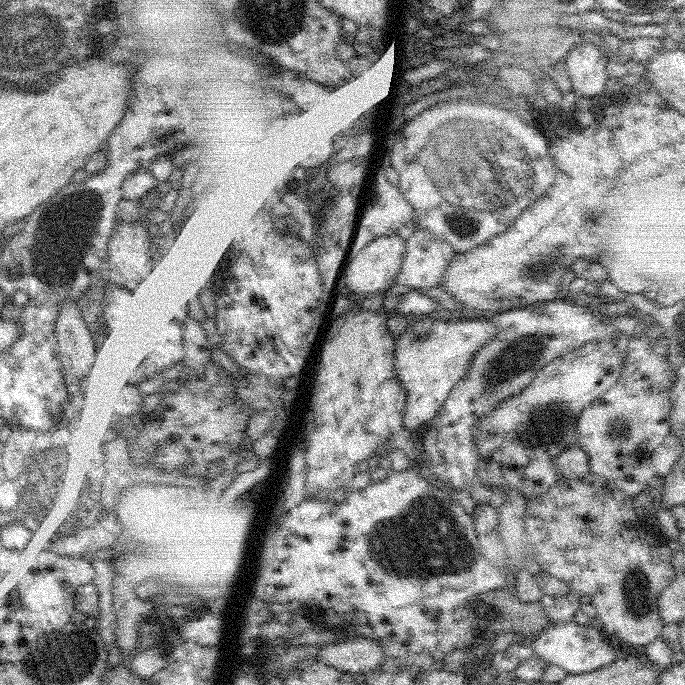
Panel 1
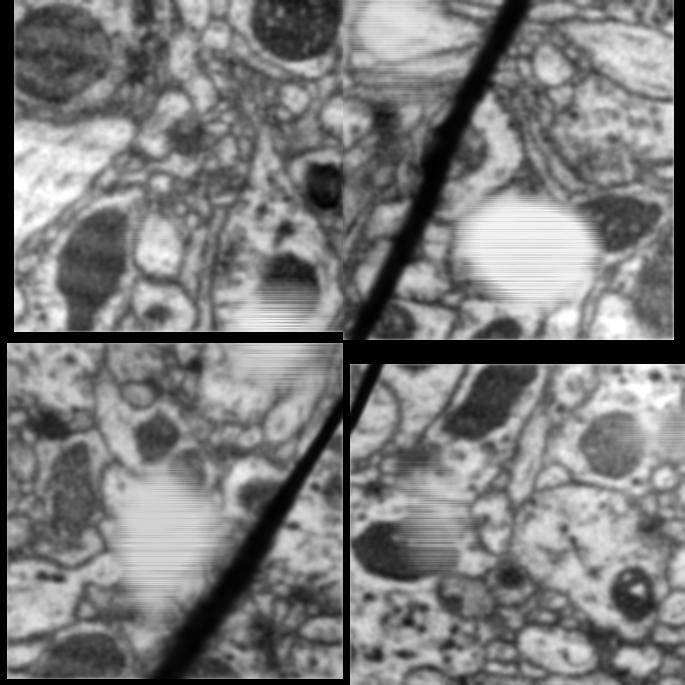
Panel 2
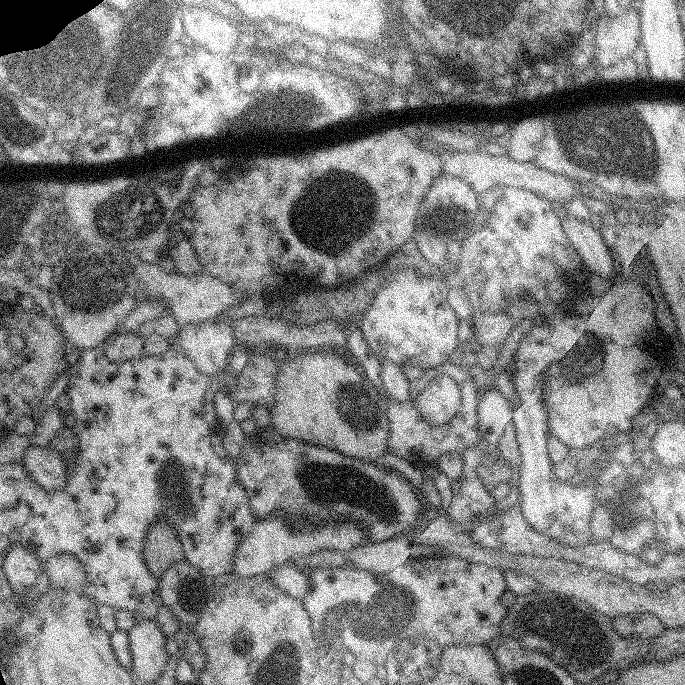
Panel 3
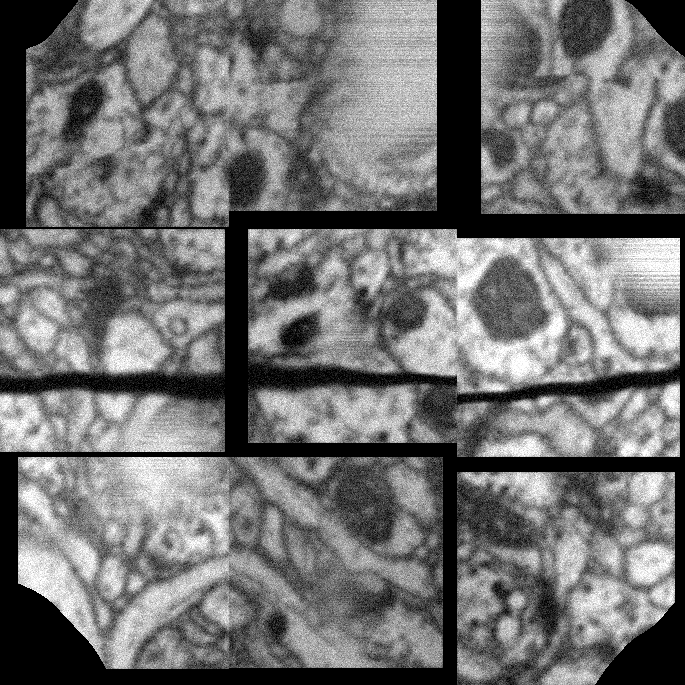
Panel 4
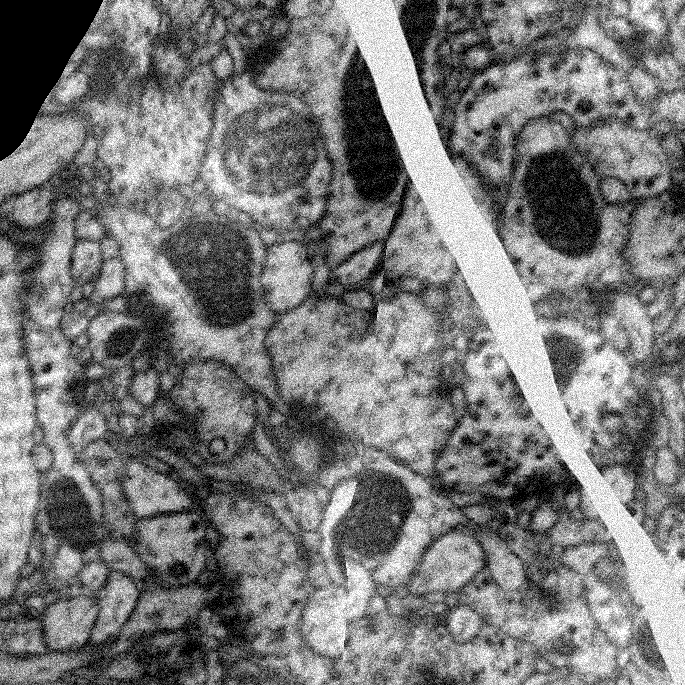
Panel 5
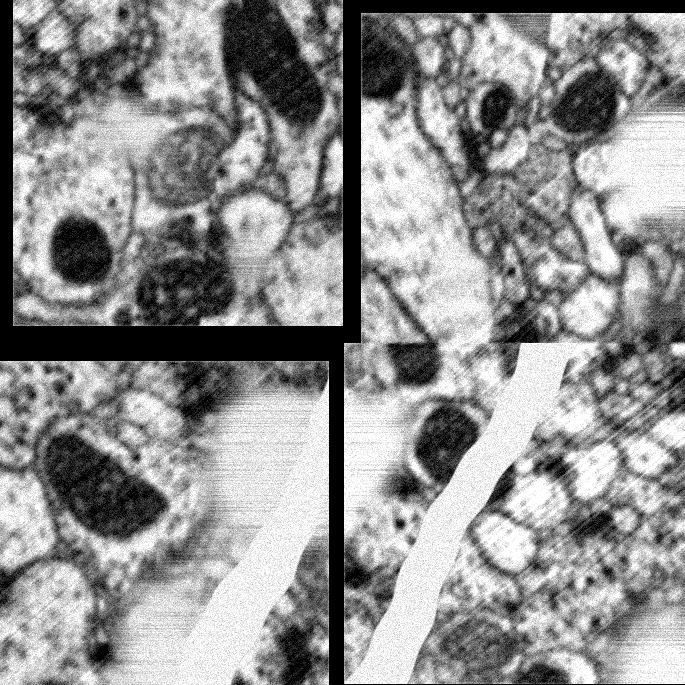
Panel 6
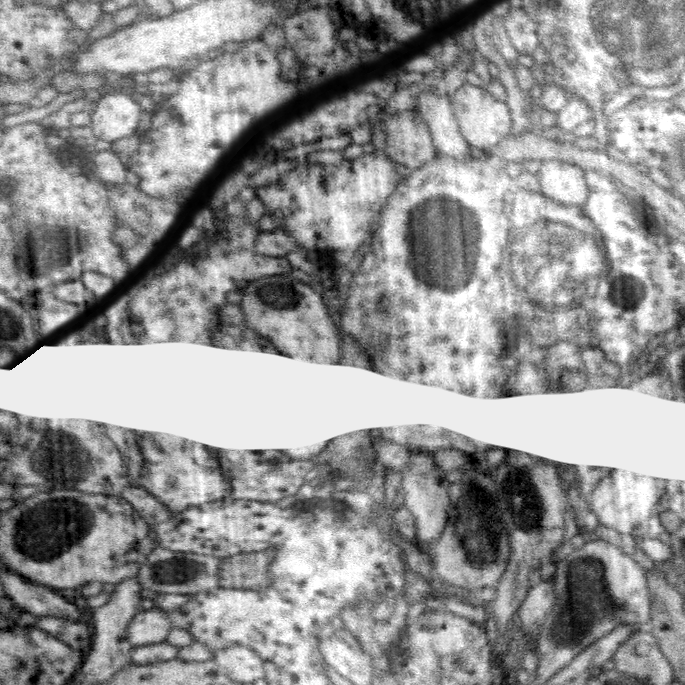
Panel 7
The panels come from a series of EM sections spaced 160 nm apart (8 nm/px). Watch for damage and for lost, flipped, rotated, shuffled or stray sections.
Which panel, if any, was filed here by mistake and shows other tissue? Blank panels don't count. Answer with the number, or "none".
none

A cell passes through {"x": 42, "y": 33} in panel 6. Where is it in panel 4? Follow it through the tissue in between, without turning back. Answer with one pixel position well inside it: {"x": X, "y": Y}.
{"x": 300, "y": 15}

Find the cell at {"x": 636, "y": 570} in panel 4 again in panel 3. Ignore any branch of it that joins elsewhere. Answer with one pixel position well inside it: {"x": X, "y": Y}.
{"x": 22, "y": 568}

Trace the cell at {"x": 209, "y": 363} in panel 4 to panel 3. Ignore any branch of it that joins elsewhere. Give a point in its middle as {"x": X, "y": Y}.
{"x": 447, "y": 212}

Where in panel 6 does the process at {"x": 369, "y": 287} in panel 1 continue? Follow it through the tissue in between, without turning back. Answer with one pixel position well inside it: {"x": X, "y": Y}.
{"x": 258, "y": 223}

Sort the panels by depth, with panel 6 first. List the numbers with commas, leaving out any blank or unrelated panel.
6, 5, 1, 2, 3, 7, 4

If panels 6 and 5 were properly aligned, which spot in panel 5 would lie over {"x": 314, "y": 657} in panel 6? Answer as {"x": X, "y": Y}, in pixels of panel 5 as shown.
{"x": 632, "y": 433}

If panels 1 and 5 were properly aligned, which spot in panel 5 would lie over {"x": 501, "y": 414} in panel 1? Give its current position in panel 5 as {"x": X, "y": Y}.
{"x": 526, "y": 225}

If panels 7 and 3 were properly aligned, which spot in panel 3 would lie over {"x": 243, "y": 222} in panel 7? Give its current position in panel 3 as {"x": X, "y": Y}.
{"x": 430, "y": 393}

